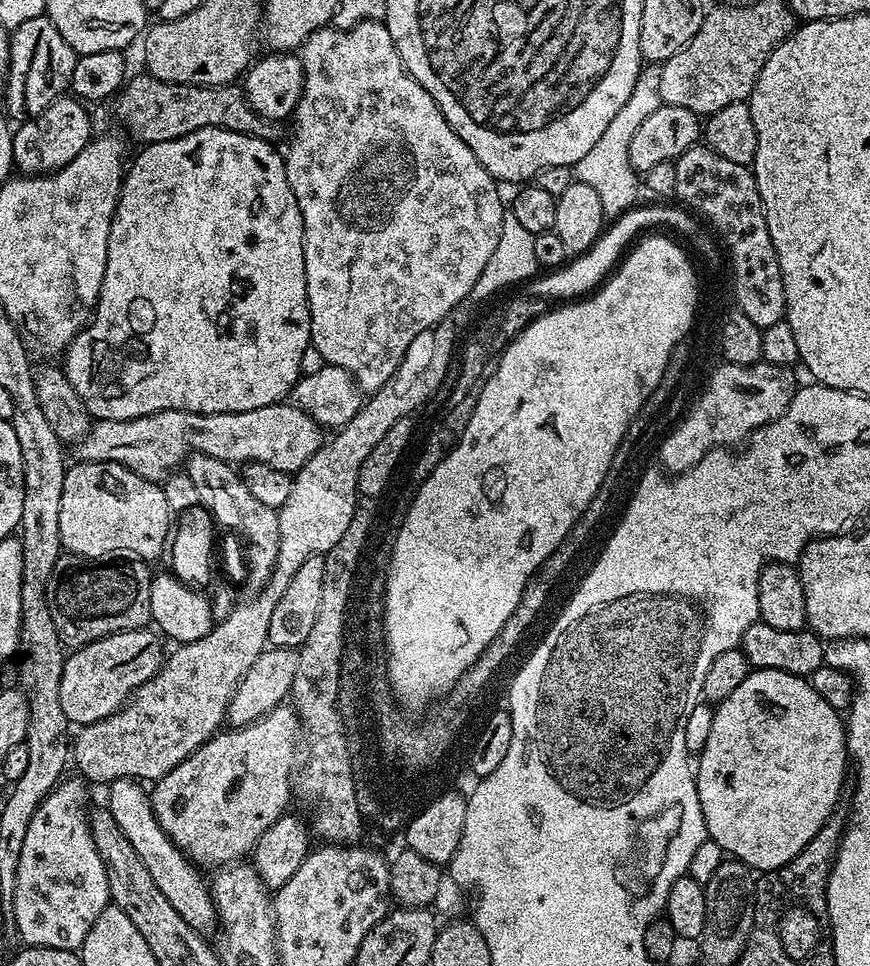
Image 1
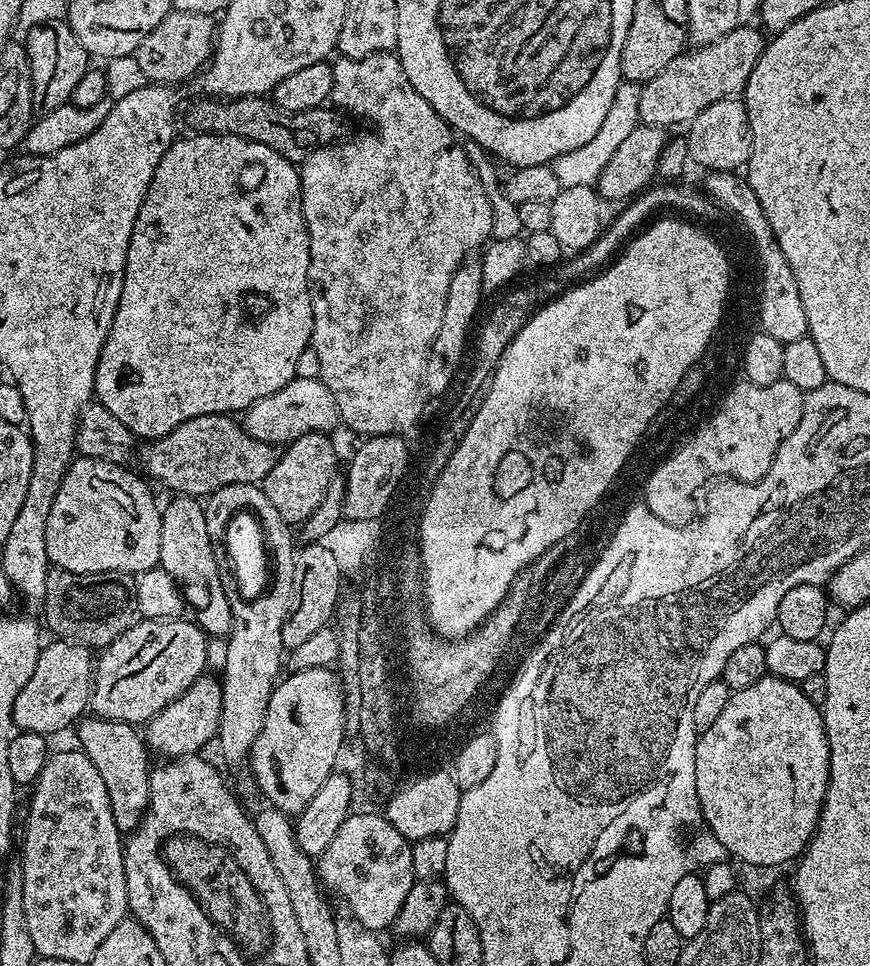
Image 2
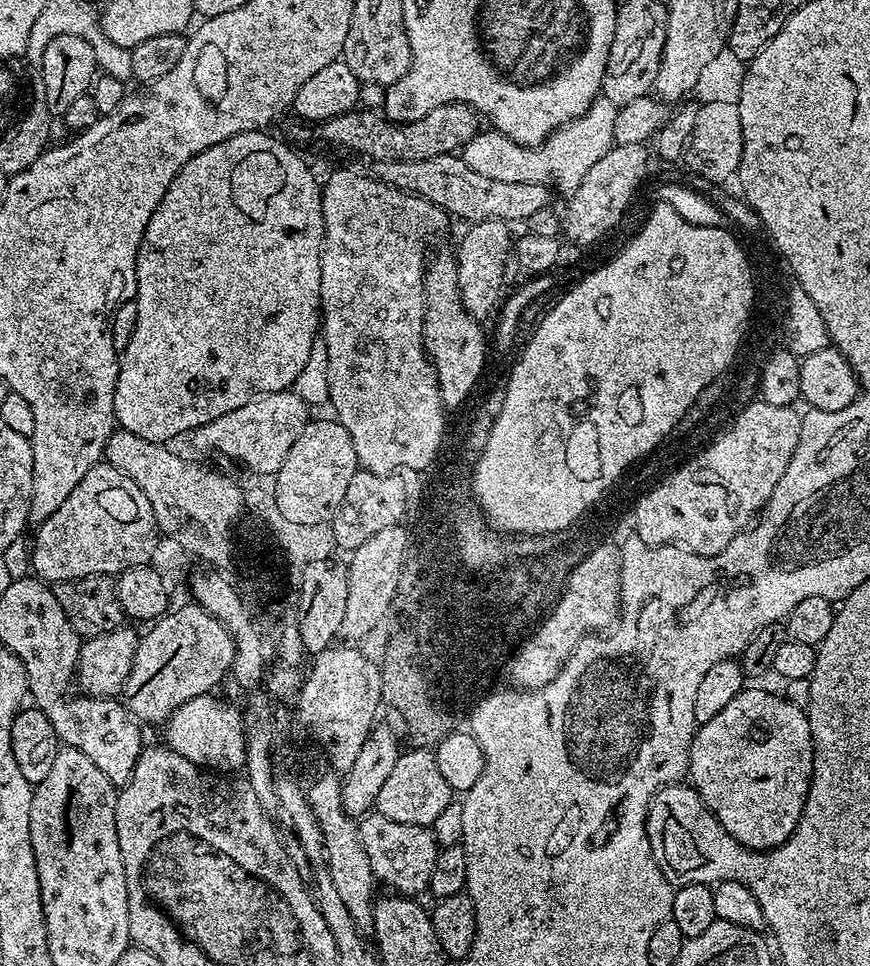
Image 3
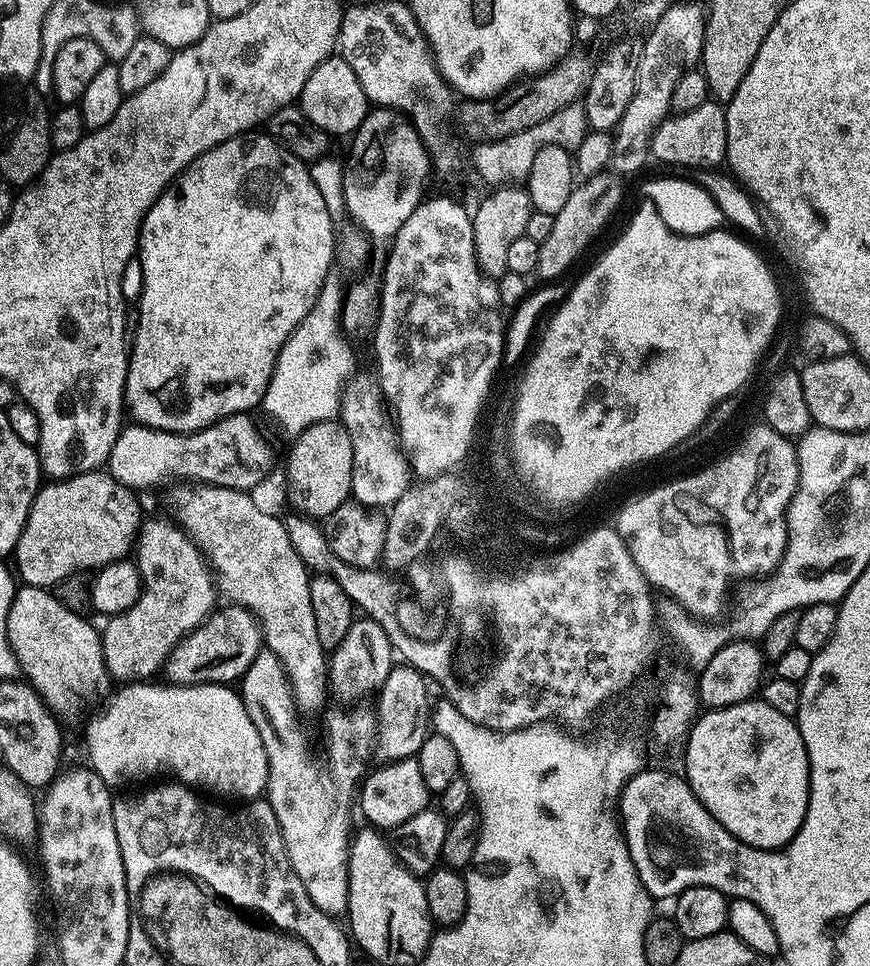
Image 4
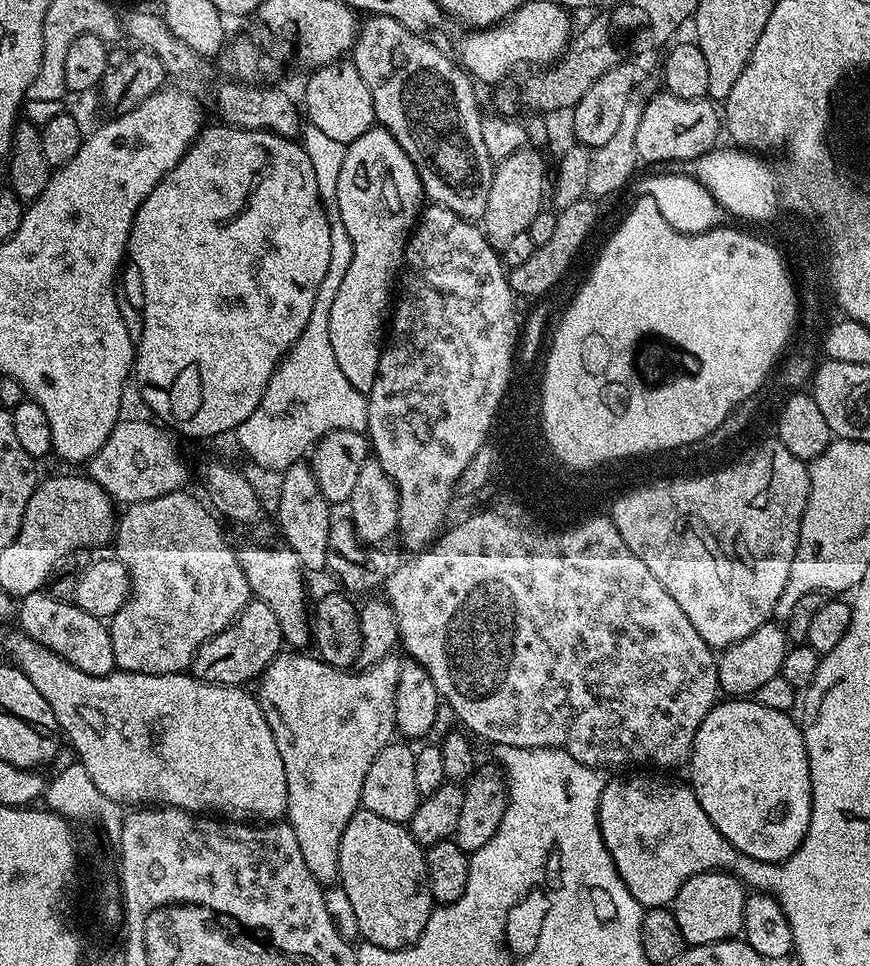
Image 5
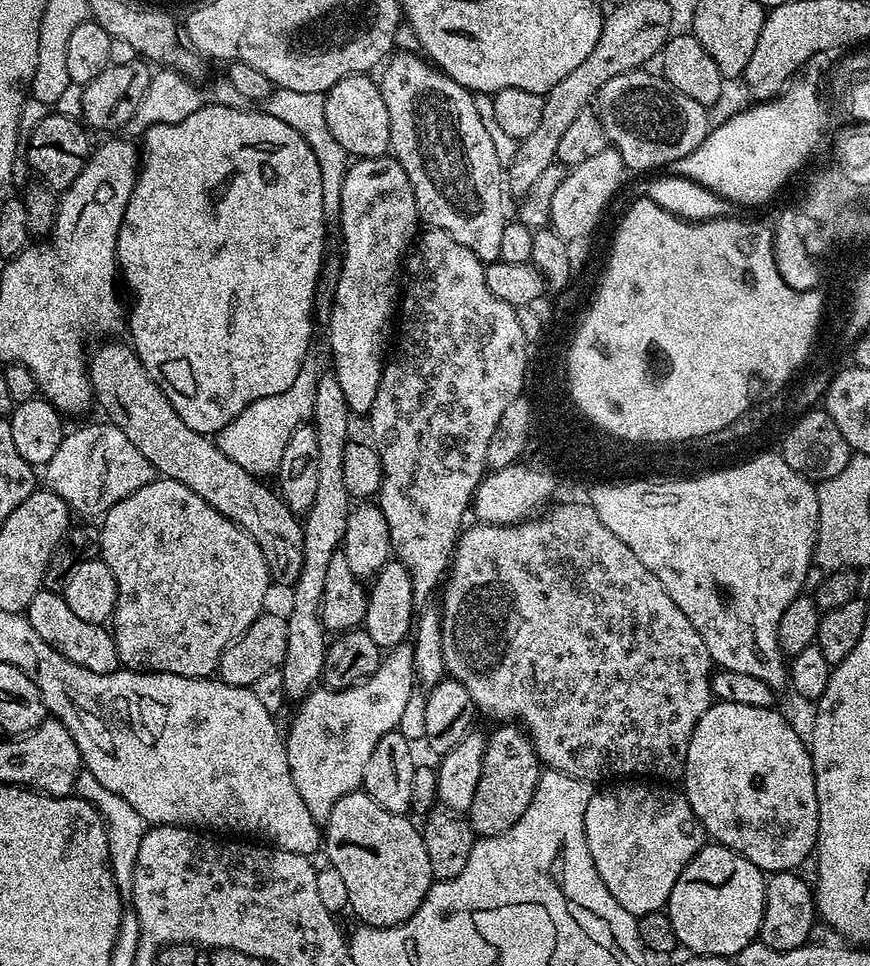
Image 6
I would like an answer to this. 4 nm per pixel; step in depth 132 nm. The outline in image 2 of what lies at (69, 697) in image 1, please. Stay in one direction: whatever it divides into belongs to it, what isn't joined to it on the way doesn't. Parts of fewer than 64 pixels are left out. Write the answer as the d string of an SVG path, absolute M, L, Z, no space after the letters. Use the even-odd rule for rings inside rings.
M188 618L141 619L99 653L92 677L91 711L104 720L147 725L197 678L205 675L208 639L199 624Z

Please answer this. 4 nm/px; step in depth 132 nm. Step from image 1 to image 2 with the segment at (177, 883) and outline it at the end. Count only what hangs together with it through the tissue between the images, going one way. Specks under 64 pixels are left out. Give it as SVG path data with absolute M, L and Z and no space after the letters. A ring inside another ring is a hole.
M95 714L81 719L75 725L76 740L79 751L94 762L98 774L102 774L102 783L106 786L106 794L110 798L110 810L114 814L114 826L118 826L121 834L131 834L140 825L141 818L148 811L150 798L150 763L149 749L146 740L140 736L131 724L123 724L117 720L104 720Z

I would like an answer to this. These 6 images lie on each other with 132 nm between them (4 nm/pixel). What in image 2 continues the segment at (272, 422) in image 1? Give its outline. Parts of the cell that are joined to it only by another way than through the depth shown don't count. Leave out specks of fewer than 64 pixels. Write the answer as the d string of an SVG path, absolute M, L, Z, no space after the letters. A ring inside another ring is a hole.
M221 414L219 416L199 416L190 418L179 424L170 434L166 434L157 440L147 441L144 449L139 449L138 460L140 464L160 484L173 488L176 494L183 494L188 497L206 498L214 490L218 490L227 484L260 484L274 470L278 462L281 449L275 444L258 442L243 426L236 424L231 415Z

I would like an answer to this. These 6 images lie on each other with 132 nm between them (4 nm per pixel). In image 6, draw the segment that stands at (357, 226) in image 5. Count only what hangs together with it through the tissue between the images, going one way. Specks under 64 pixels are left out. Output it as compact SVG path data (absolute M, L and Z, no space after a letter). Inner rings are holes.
M365 156L349 163L342 182L339 224L340 236L344 239L344 261L340 264L336 293L331 293L330 311L327 313L328 348L332 351L330 371L338 378L342 394L346 394L349 413L367 414L372 411L374 397L378 395L378 382L382 382L386 353L390 348L388 323L391 320L393 323L394 313L398 308L398 281L402 276L402 265L405 263L406 253L418 236L414 190L410 186L410 178L406 178L406 170L402 170L395 156Z

